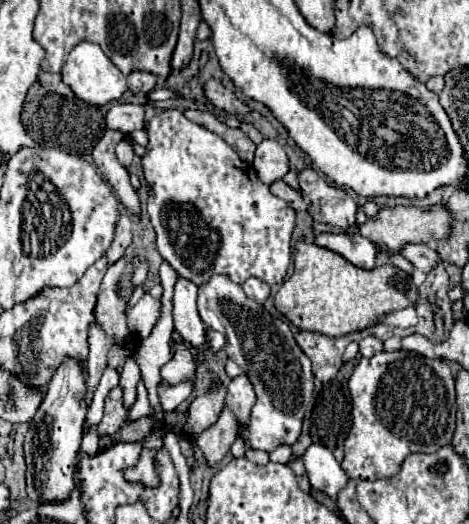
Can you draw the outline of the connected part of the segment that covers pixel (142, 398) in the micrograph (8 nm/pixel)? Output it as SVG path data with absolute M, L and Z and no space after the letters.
M144 380L138 382L138 398L136 398L136 402L134 402L132 410L130 410L128 420L136 420L136 418L142 418L142 416L150 416L150 418L154 416L154 408L152 408L152 404L148 400L148 390L144 386Z

